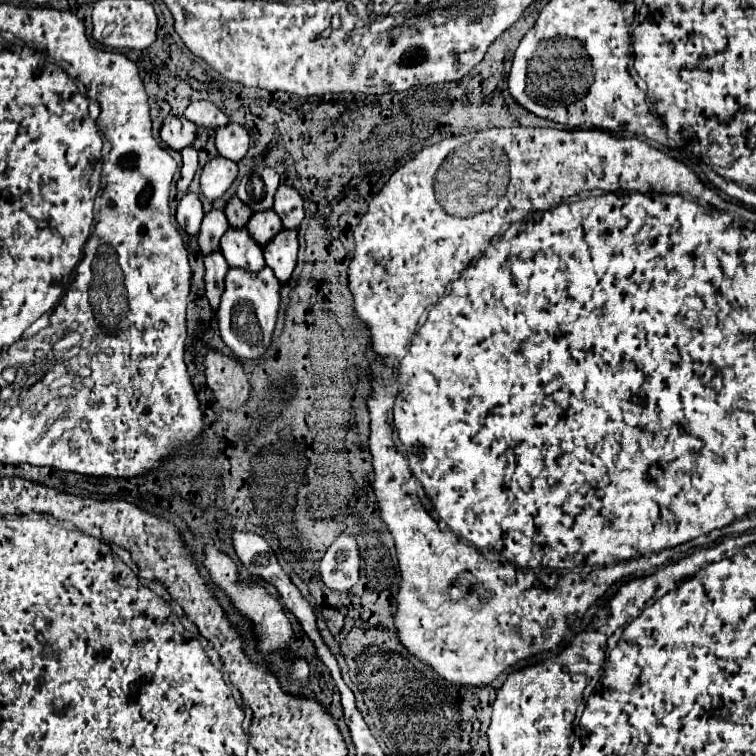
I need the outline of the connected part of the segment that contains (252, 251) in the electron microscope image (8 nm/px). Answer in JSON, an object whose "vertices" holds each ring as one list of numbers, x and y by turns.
{"vertices":[[228,228,220,240,220,248,230,268,244,268,248,272,266,268,262,248,252,240,246,228]]}

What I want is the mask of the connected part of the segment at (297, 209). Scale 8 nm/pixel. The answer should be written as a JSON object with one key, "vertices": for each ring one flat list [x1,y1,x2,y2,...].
{"vertices":[[282,184,274,196,274,212,280,216,284,228,298,230,300,222,304,218,300,194,294,188]]}

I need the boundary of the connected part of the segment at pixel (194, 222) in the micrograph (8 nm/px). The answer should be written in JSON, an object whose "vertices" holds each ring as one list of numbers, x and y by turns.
{"vertices":[[186,194,176,208,176,222,180,224,180,228,184,228,190,236,196,238,200,234,202,218,204,218,204,210,200,200,194,194]]}

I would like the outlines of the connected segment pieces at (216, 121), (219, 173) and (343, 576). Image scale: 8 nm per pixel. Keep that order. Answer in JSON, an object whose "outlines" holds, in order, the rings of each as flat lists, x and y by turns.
{"outlines":[[[206,100,192,102,192,104,186,108,184,116,186,116,190,122,194,122,194,124,200,124,200,126,206,126,206,128,212,128,212,130,222,128,224,124,230,122,228,116,226,116,220,108,216,108,212,102,206,102]],[[222,156,212,158,202,170,200,190,210,202,214,202,226,194,236,176,238,176,238,166,232,160,226,160]],[[340,534,320,560,322,582,336,592,348,592,358,582,358,544,352,536]]]}

